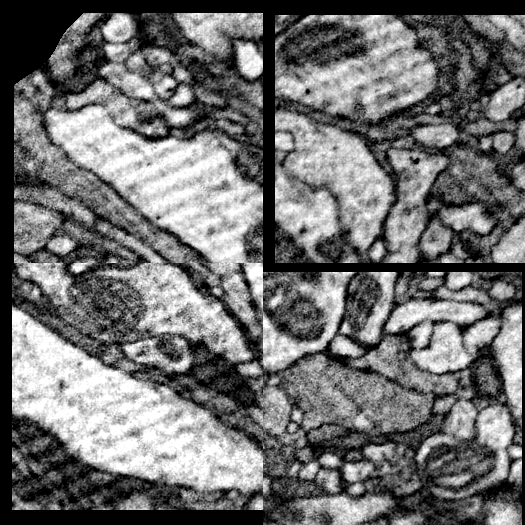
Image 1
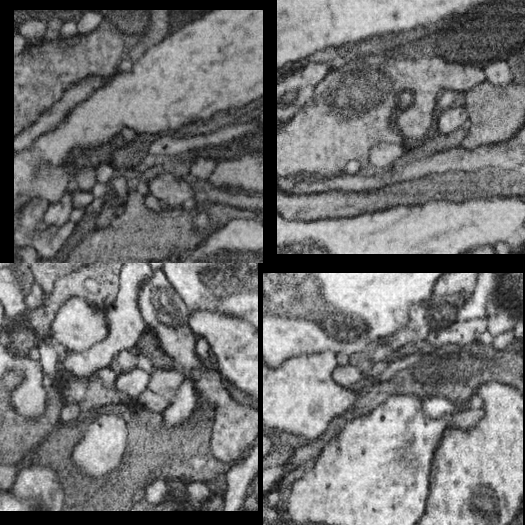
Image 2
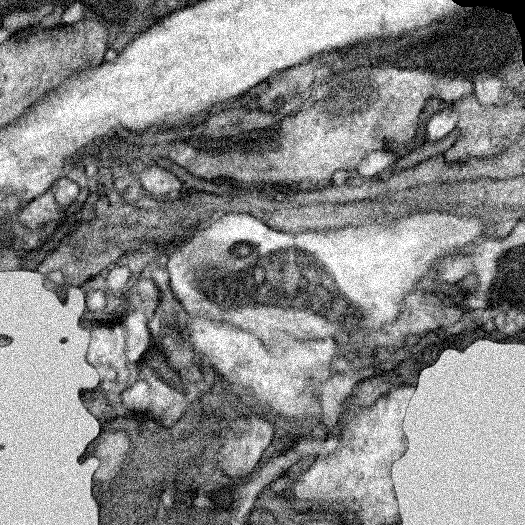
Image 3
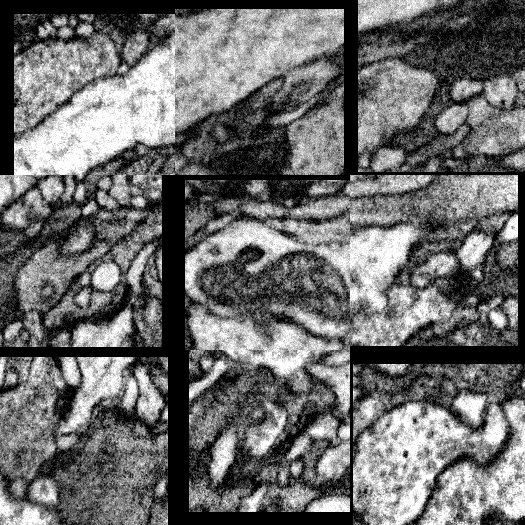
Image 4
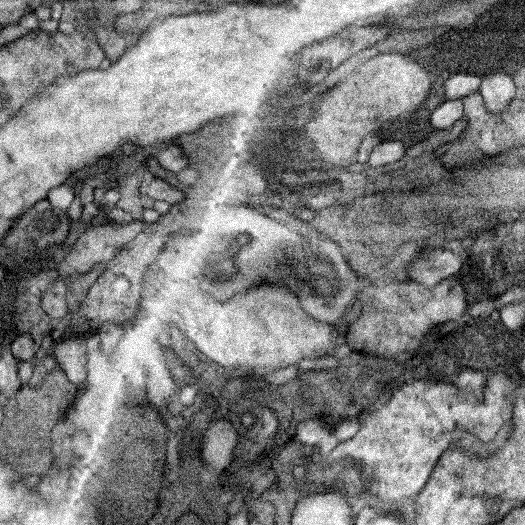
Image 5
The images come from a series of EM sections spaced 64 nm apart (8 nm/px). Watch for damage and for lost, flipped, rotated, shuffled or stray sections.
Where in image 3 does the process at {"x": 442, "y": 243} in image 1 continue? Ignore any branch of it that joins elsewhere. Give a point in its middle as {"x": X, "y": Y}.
{"x": 163, "y": 396}

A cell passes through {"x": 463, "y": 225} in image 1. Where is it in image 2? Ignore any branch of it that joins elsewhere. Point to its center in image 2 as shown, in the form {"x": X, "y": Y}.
{"x": 185, "y": 402}

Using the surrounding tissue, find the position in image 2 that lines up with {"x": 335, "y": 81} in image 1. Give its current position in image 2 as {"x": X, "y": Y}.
{"x": 356, "y": 454}

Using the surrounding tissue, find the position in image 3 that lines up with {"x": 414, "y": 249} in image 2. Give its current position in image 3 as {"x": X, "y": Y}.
{"x": 400, "y": 258}

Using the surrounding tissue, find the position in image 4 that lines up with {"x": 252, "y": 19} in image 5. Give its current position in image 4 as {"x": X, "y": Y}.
{"x": 249, "y": 19}

